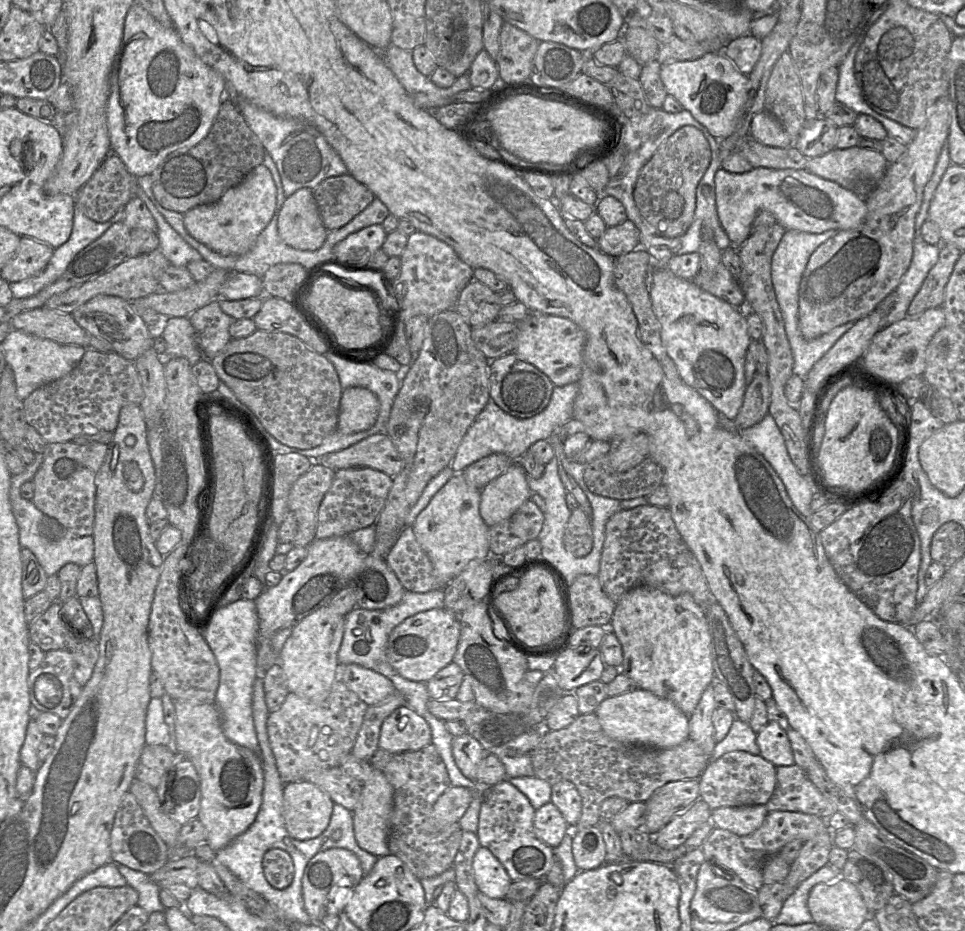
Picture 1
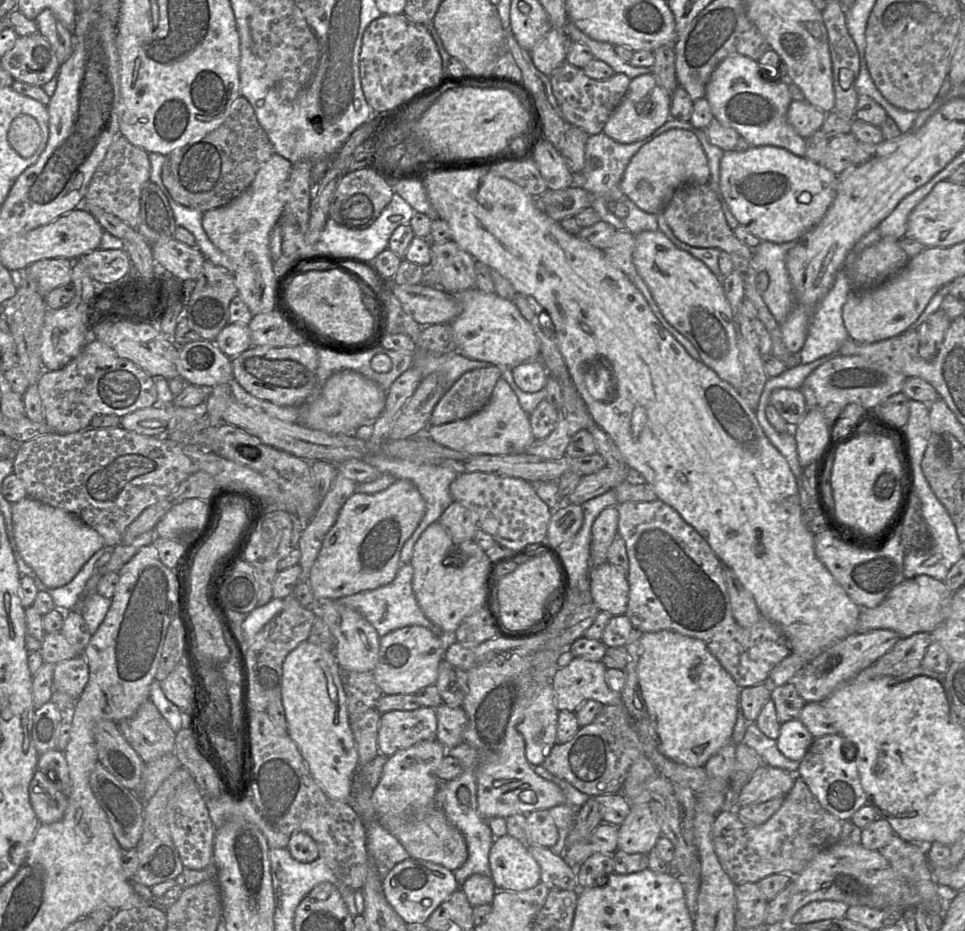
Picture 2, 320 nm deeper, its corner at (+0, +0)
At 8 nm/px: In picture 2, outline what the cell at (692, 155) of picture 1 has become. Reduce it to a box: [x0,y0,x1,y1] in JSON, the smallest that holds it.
[662,183,753,274]

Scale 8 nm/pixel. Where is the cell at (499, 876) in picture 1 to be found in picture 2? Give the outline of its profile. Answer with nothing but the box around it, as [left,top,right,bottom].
[489,834,540,892]

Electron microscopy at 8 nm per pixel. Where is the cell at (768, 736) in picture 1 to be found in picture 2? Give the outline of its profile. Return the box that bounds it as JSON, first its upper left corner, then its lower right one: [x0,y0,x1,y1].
[777,719,814,761]

